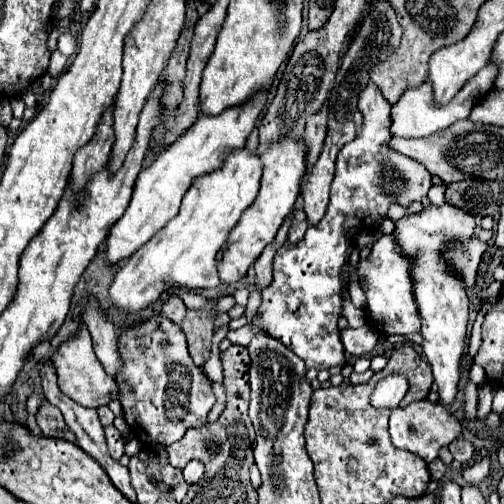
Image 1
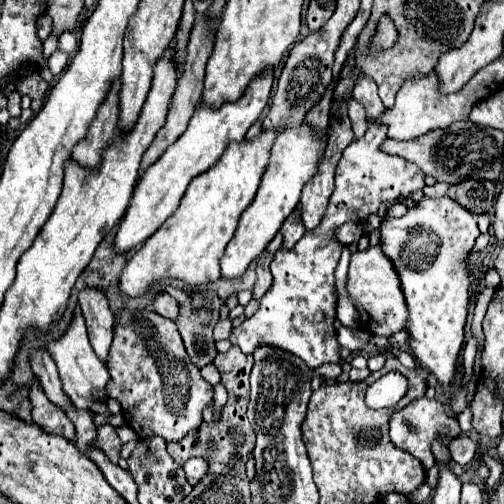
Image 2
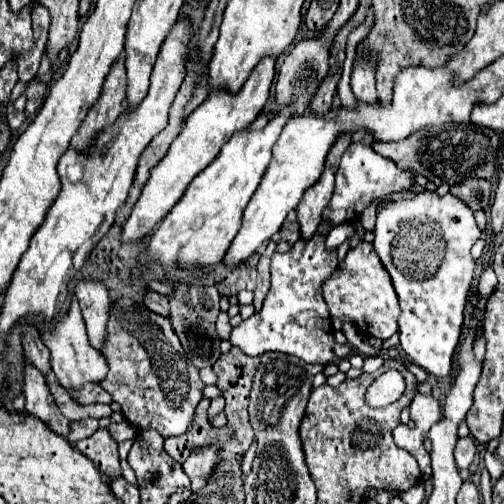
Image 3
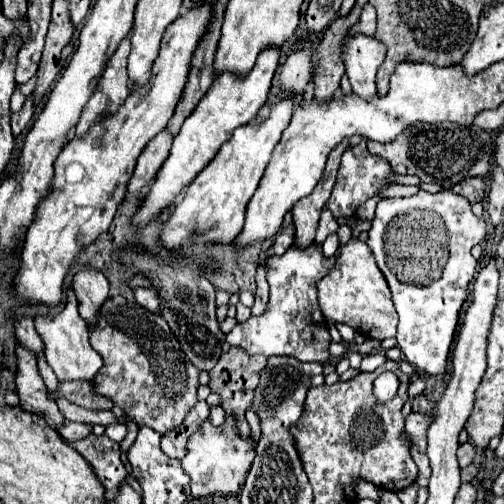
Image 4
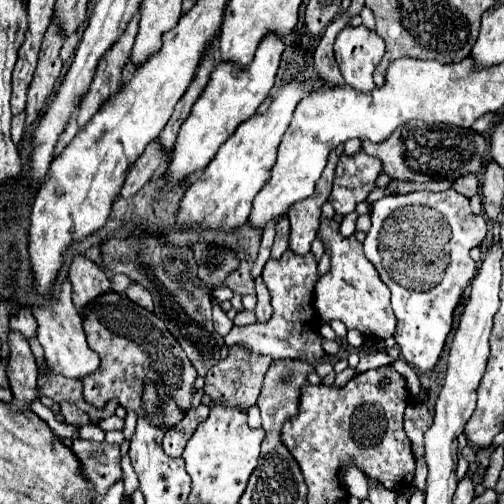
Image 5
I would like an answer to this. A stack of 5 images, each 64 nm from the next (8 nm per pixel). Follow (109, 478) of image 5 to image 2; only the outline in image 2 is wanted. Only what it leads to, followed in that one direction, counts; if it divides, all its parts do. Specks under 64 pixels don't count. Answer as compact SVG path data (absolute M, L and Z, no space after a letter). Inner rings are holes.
M110 424L100 426L98 438L96 438L96 446L98 446L98 448L102 448L102 450L106 452L106 456L108 456L114 464L118 464L122 442L120 442L120 438L118 438L118 434L116 434L116 428L114 428L114 426L110 426Z

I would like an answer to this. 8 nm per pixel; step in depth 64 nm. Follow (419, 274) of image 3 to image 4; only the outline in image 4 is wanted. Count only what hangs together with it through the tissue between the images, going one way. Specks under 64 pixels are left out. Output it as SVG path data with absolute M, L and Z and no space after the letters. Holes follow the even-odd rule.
M420 190L410 198L384 198L378 202L376 216L372 220L368 246L382 270L390 290L392 300L398 312L398 346L404 352L406 360L416 366L420 372L432 372L436 376L446 372L450 348L458 328L458 314L468 296L468 284L476 274L476 260L470 250L474 244L484 240L486 224L482 218L476 218L470 210L466 198L454 194L452 190L442 190L438 194L430 194Z

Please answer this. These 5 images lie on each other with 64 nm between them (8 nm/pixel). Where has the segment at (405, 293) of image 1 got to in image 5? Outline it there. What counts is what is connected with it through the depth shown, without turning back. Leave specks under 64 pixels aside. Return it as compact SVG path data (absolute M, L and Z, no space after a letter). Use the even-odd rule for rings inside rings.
M334 220L320 222L318 236L322 238L324 246L330 246L332 252L332 266L328 274L324 274L316 284L316 300L314 306L322 320L342 320L348 330L360 330L368 338L386 340L396 332L396 316L390 308L390 292L388 286L380 280L372 262L366 260L362 244L356 236L342 238L336 232L338 224Z

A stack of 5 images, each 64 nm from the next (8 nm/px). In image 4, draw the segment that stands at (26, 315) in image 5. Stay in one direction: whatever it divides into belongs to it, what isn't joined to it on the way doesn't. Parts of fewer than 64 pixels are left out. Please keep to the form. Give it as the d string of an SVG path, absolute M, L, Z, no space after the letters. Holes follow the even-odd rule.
M18 318L16 320L16 340L20 346L32 350L34 354L44 352L44 344L38 336L38 332L34 330L34 320L32 318Z

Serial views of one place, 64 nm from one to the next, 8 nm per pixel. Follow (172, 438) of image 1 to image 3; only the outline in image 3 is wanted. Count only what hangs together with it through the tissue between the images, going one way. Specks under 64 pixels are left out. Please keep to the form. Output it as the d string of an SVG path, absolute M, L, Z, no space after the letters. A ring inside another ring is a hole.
M128 298L118 300L110 308L108 338L102 354L110 370L100 386L120 404L124 418L138 432L156 430L160 436L172 438L190 430L206 384L200 380L198 368L184 356L184 348L168 318Z

